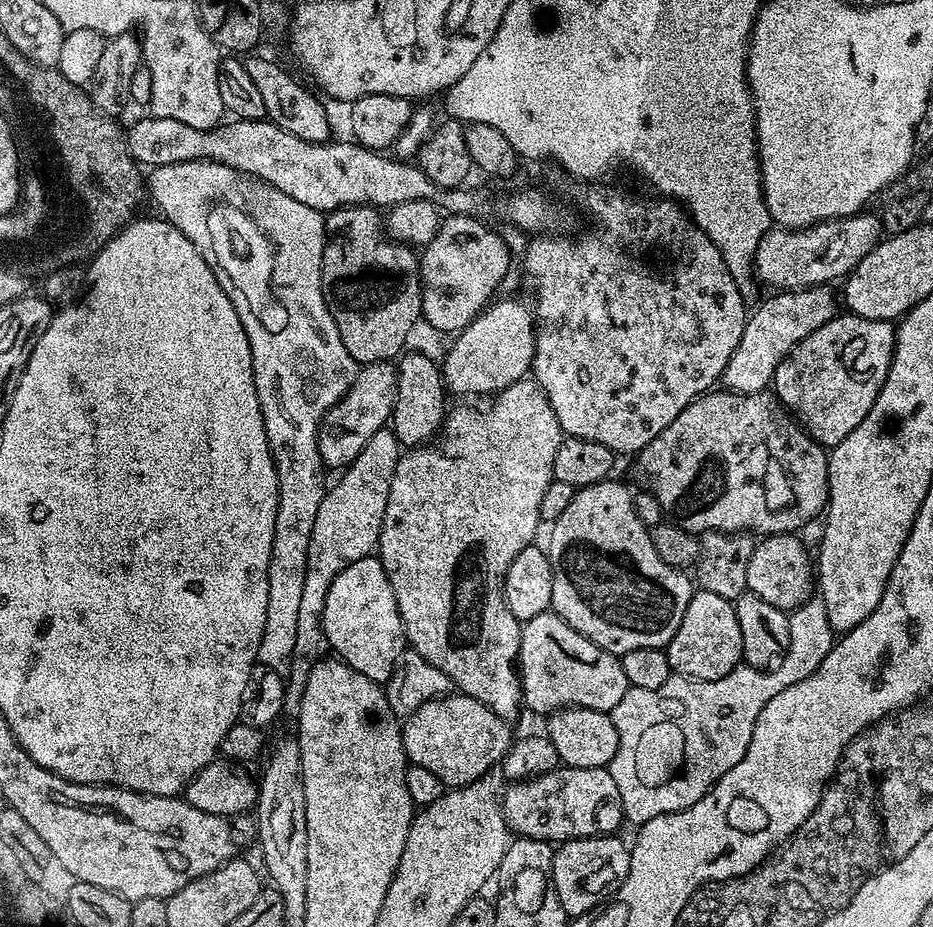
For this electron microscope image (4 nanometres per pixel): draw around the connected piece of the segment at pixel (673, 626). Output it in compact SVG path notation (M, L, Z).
M616 478L603 480L594 486L577 488L574 498L570 498L570 506L566 506L562 518L551 521L550 528L552 528L552 533L548 536L548 544L546 543L546 551L550 558L552 573L554 574L551 611L561 616L574 630L578 630L578 634L590 638L590 642L594 642L594 646L602 646L602 650L612 652L618 657L622 654L626 654L626 650L664 648L674 638L678 626L682 626L682 618L686 614L686 606L690 602L694 591L693 581L689 579L689 577L688 581L687 578L683 576L685 573L681 571L679 567L667 565L666 562L658 556L657 551L654 550L654 545L651 542L649 525L643 524L638 518L632 497L633 493L631 491L627 492L627 490L616 481Z

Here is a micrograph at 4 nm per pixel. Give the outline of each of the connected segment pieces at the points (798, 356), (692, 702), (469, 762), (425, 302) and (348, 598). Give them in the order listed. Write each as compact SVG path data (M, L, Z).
M837 315L788 352L773 376L774 395L813 440L823 446L837 444L870 414L895 348L896 328L891 321Z
M823 599L807 600L789 615L788 624L792 627L788 650L771 670L752 668L749 664L741 663L739 668L730 670L730 674L717 680L691 680L688 676L674 674L662 682L658 690L629 687L622 702L612 708L610 715L620 741L618 754L614 754L607 769L618 786L618 794L622 794L622 810L629 825L639 826L650 822L650 818L681 812L694 806L694 802L705 796L716 780L730 770L730 766L738 766L738 762L742 762L750 746L750 734L754 734L754 722L758 722L758 714L762 714L762 706L766 706L774 694L786 690L786 686L802 682L802 678L820 668L822 658L830 654L834 643L834 633Z
M463 694L430 700L403 721L404 755L409 761L438 774L448 788L464 788L489 775L512 746L514 733L482 702Z
M445 215L438 234L423 245L420 257L420 315L440 332L461 332L488 306L510 266L510 247L499 232L491 232L475 215Z
M379 555L362 557L338 573L326 594L321 626L327 647L332 647L339 659L376 684L388 683L398 658L406 650L406 641L398 602Z

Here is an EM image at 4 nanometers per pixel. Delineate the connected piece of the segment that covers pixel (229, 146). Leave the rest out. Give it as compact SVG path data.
M151 114L145 117L126 132L128 153L137 165L148 164L147 167L153 169L191 160L217 160L245 177L255 178L261 185L282 190L282 194L294 198L294 202L302 202L310 206L310 210L325 214L359 204L387 210L402 202L432 201L437 191L436 183L420 169L419 163L395 158L374 148L364 148L355 142L306 142L267 118L233 119L232 124L224 122L206 130L195 129L172 118L158 118Z

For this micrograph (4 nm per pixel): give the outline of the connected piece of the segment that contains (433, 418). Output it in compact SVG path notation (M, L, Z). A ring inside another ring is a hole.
M405 351L395 361L396 366L396 397L392 407L390 429L399 443L404 446L427 444L444 427L444 396L446 385L442 368L424 352Z

